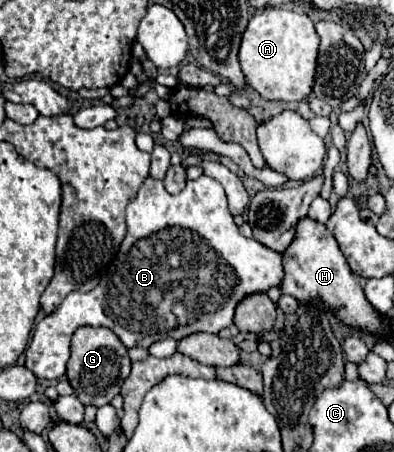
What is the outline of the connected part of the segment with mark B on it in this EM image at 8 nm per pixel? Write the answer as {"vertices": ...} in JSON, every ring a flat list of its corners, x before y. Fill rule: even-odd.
{"vertices":[[201,175,195,181,187,181,181,193,169,195,163,187,163,181,147,177,139,189,139,195,127,205,127,235,121,243,117,265,105,279,101,279,101,283,93,291,69,293,57,311,45,315,37,323,33,339,25,351,25,367,39,379,61,379,71,357,71,335,83,325,109,327,127,349,149,347,167,337,181,341,199,331,219,333,223,327,233,325,235,307,247,295,267,293,271,287,279,287,281,281,283,253,277,253,261,245,259,241,247,239,239,233,227,207,225,191,215,179]]}

